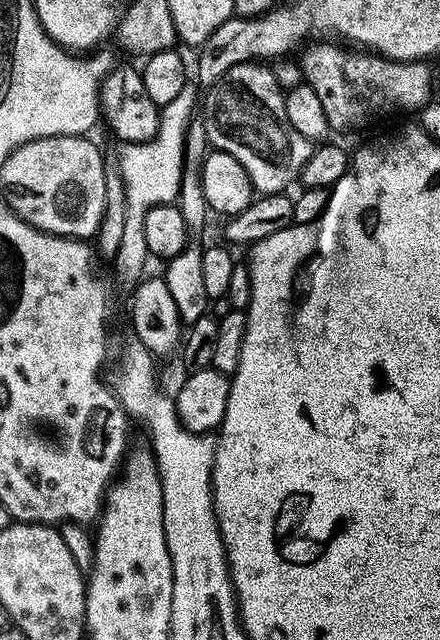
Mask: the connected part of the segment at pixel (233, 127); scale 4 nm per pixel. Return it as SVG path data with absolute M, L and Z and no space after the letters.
M257 62L236 64L231 70L224 72L217 83L208 89L209 114L204 117L206 130L209 134L209 143L218 152L231 154L247 170L254 189L264 195L284 193L288 184L297 184L301 171L311 158L315 144L314 141L303 138L299 130L295 130L273 108L269 108L269 91L275 88L274 75L268 67Z

